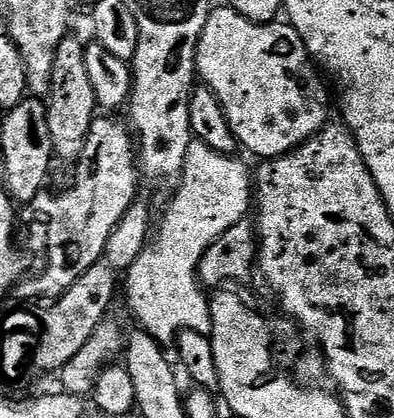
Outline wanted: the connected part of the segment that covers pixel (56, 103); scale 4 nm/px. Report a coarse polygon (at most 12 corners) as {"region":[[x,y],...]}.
{"region":[[80,40],[57,48],[47,95],[55,158],[76,163],[98,111]]}

